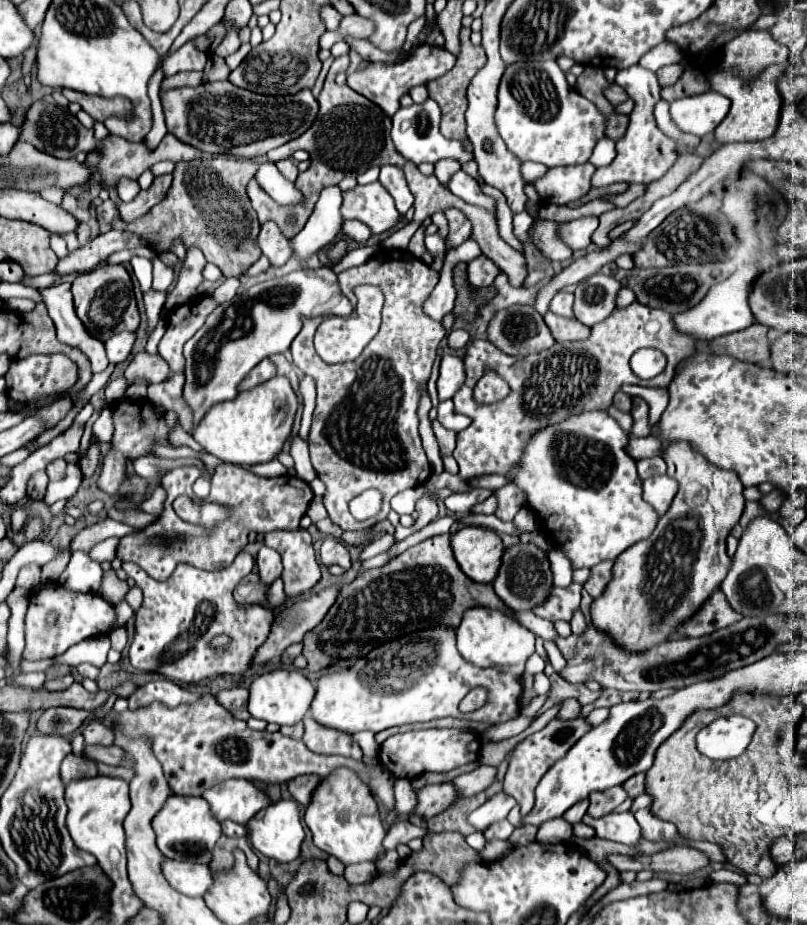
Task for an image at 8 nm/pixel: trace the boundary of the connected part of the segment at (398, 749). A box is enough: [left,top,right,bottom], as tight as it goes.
[380,729,480,779]

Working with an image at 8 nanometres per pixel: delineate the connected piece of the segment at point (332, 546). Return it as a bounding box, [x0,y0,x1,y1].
[320,537,350,571]

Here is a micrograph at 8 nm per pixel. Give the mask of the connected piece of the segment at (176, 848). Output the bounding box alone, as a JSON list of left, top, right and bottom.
[154,795,222,865]

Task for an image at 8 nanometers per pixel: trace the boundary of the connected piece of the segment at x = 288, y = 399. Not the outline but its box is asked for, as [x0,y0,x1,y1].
[194,377,298,465]

